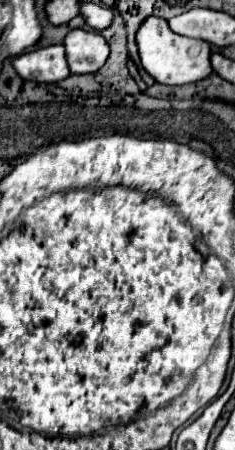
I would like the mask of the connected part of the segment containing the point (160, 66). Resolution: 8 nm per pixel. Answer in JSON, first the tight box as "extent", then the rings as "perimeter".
{"extent":[136,16,214,86],"perimeter":[[[156,16],[146,18],[146,22],[138,30],[136,40],[138,40],[144,70],[160,84],[184,86],[184,84],[200,82],[214,74],[212,64],[210,64],[210,56],[212,56],[210,44],[206,44],[204,40],[176,36],[174,32],[170,32],[168,22],[162,18],[156,18]]]}

